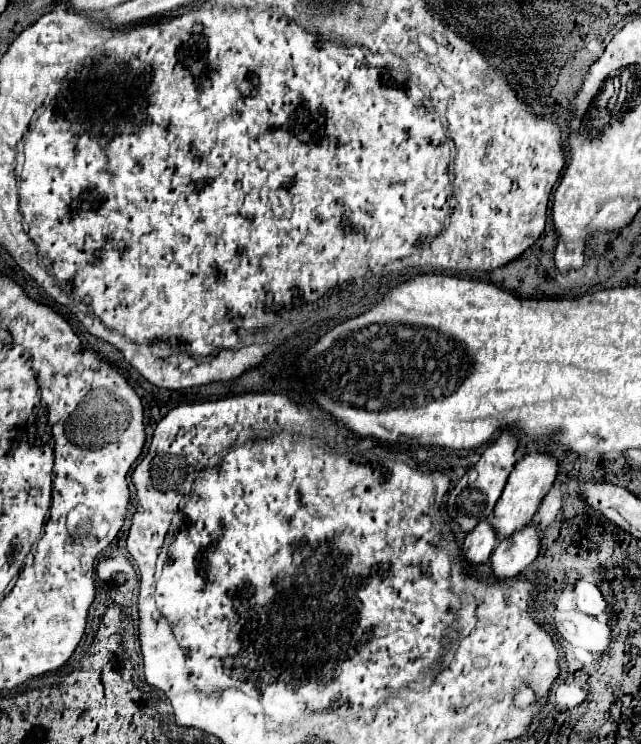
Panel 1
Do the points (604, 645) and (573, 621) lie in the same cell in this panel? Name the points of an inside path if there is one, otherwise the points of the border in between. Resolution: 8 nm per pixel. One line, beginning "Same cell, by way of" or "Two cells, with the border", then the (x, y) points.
Same cell, by way of (588, 633)

